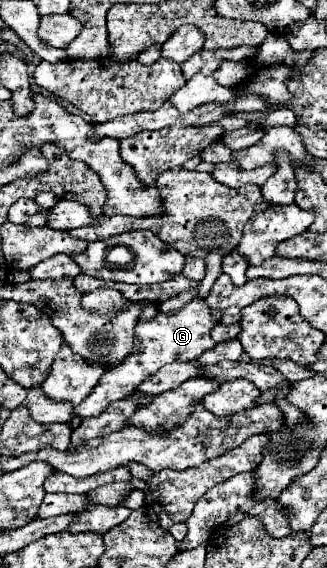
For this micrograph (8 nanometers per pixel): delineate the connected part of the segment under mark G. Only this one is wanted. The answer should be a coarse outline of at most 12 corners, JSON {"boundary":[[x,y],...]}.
{"boundary":[[194,298],[138,322],[136,350],[74,416],[100,416],[172,362],[216,346],[222,312]]}

